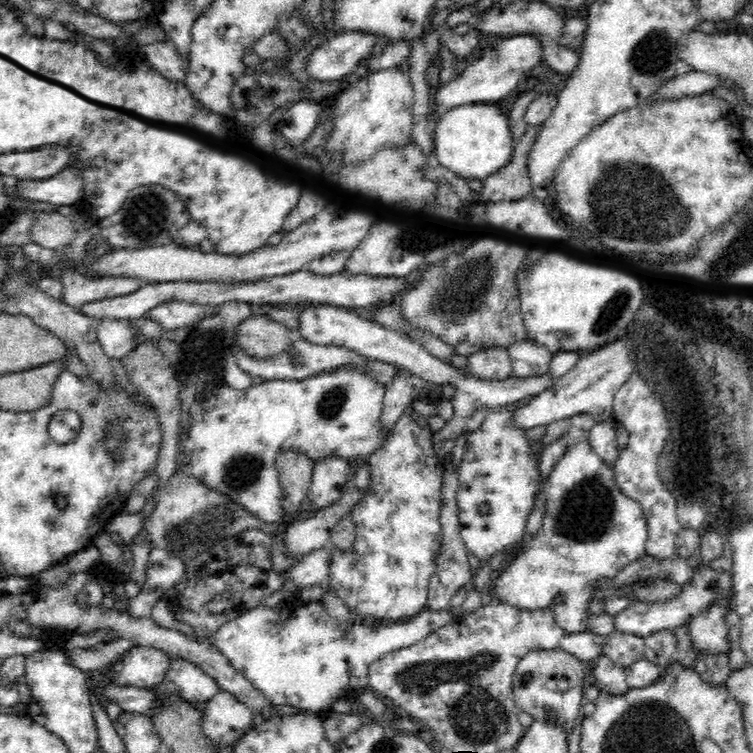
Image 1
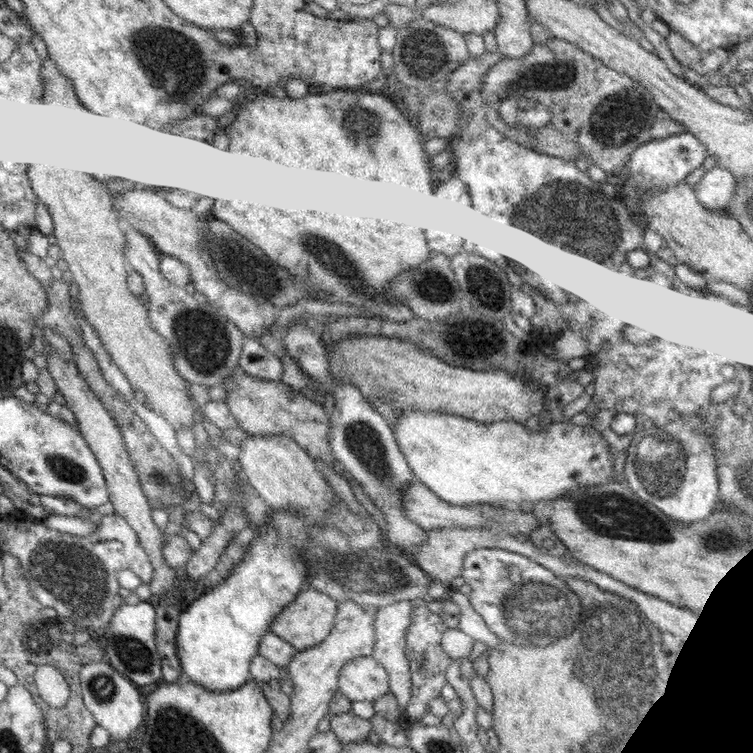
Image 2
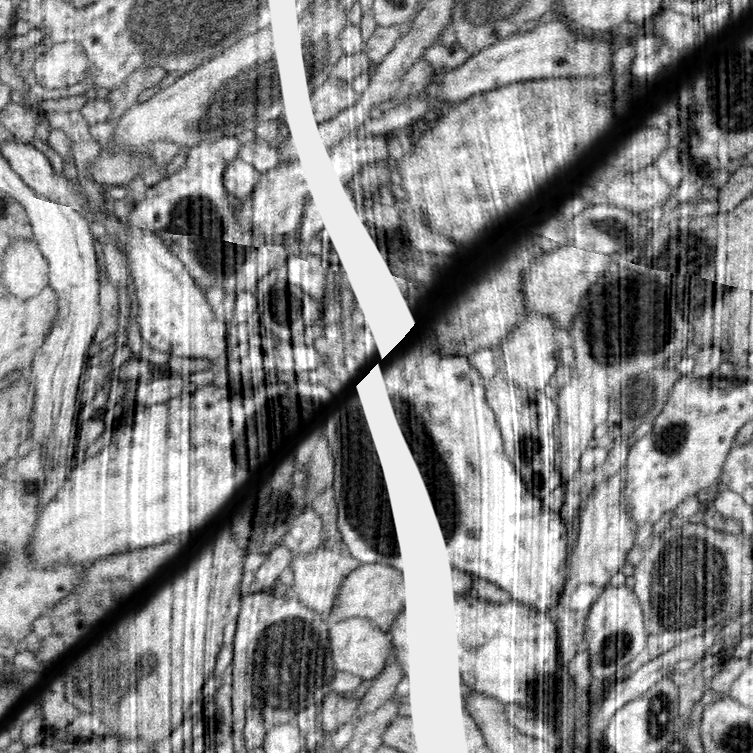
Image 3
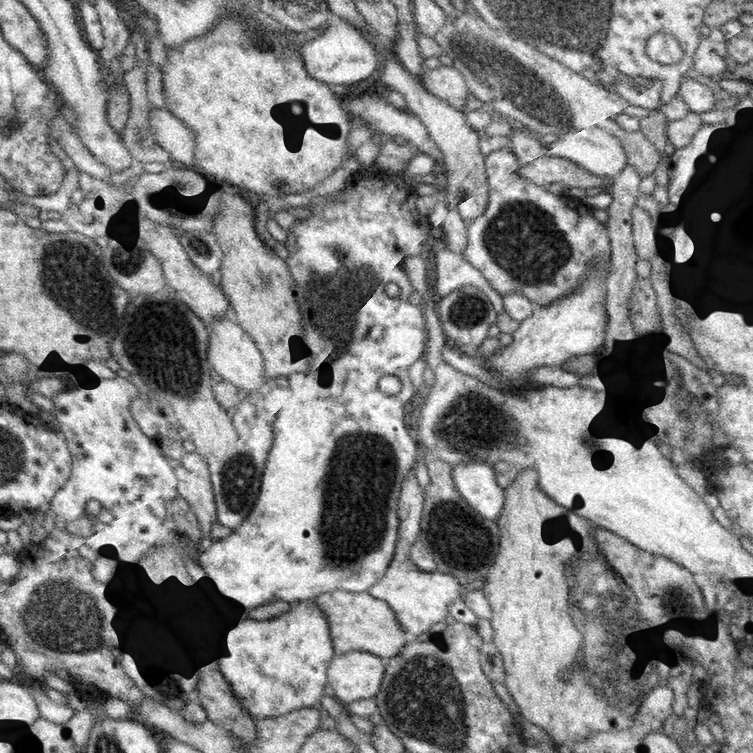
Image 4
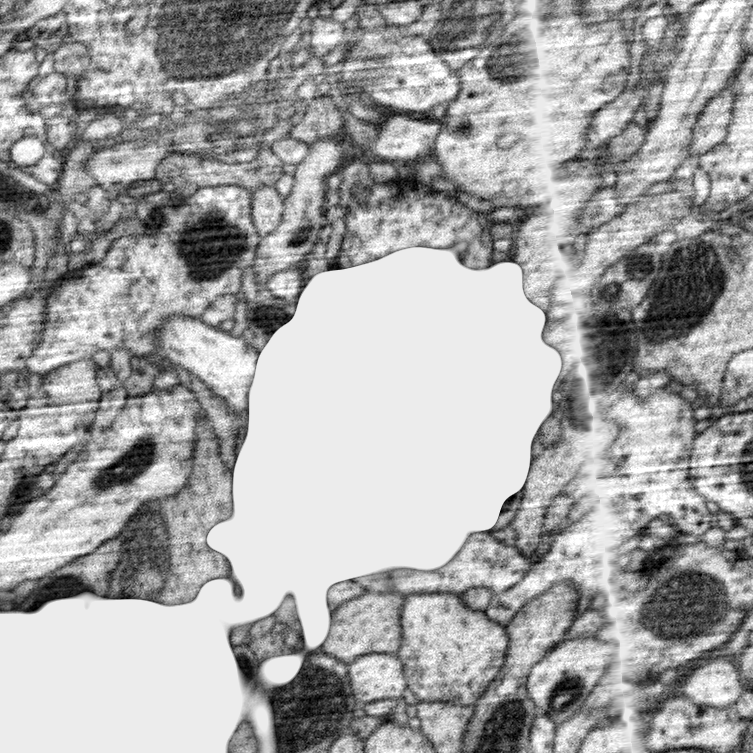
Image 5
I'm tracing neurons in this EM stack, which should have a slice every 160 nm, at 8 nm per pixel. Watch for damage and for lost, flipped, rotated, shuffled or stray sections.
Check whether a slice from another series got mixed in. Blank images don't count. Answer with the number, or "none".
1

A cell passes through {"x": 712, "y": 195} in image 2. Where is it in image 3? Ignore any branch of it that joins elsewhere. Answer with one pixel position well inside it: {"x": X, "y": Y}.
{"x": 27, "y": 269}

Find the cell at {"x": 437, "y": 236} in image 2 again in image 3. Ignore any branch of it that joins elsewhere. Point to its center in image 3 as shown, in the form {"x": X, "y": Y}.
{"x": 306, "y": 272}

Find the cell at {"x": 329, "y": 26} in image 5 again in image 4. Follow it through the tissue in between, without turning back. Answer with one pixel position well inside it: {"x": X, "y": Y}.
{"x": 429, "y": 18}

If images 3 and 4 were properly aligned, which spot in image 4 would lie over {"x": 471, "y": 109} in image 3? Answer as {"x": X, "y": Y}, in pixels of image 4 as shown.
{"x": 304, "y": 79}

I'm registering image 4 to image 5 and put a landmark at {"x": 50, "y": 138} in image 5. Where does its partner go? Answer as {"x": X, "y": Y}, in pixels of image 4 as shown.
{"x": 688, "y": 140}

